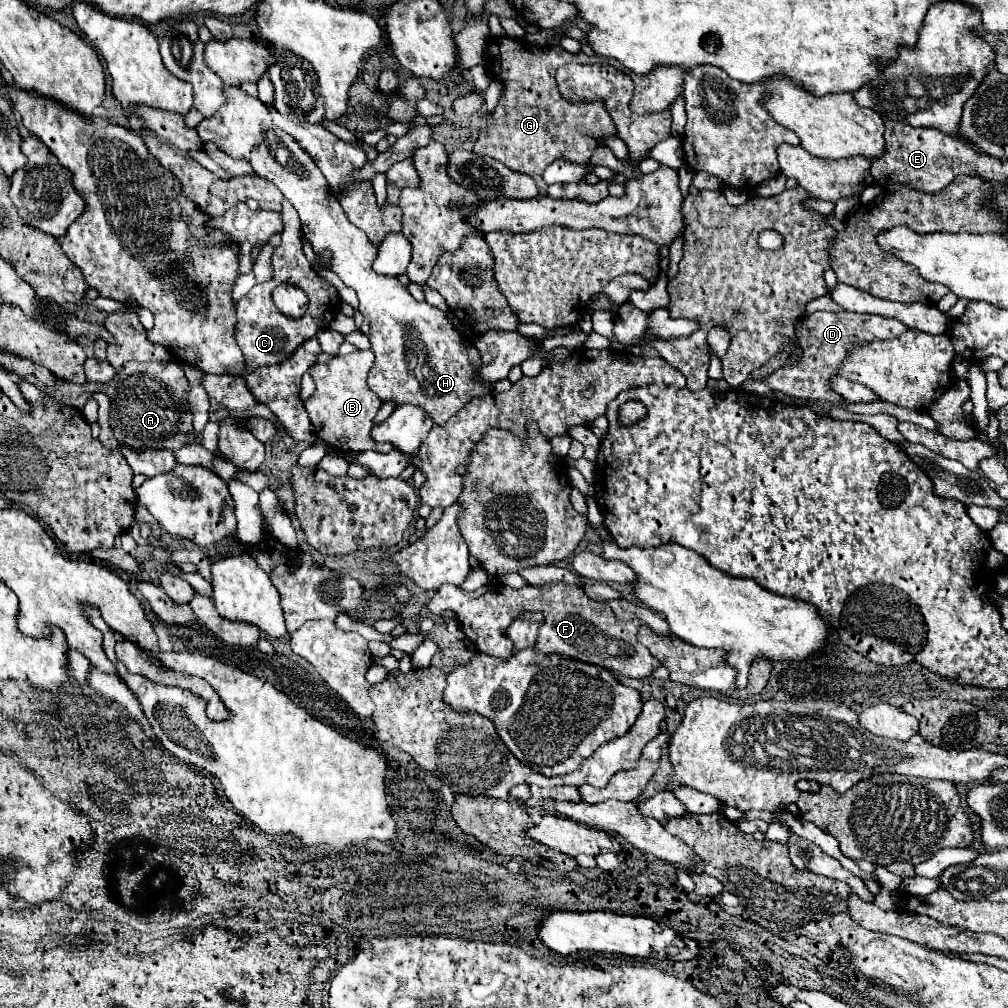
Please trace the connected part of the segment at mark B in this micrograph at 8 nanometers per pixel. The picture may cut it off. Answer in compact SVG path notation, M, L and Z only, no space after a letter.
M356 351L352 355L336 355L328 363L330 367L318 367L314 365L310 369L310 375L316 383L316 391L302 401L304 409L312 421L312 427L316 435L328 445L336 447L340 453L362 453L362 451L378 451L388 453L394 449L392 443L376 443L370 437L372 421L380 409L380 399L376 393L372 393L366 385L368 371L374 365L374 353L372 351Z

